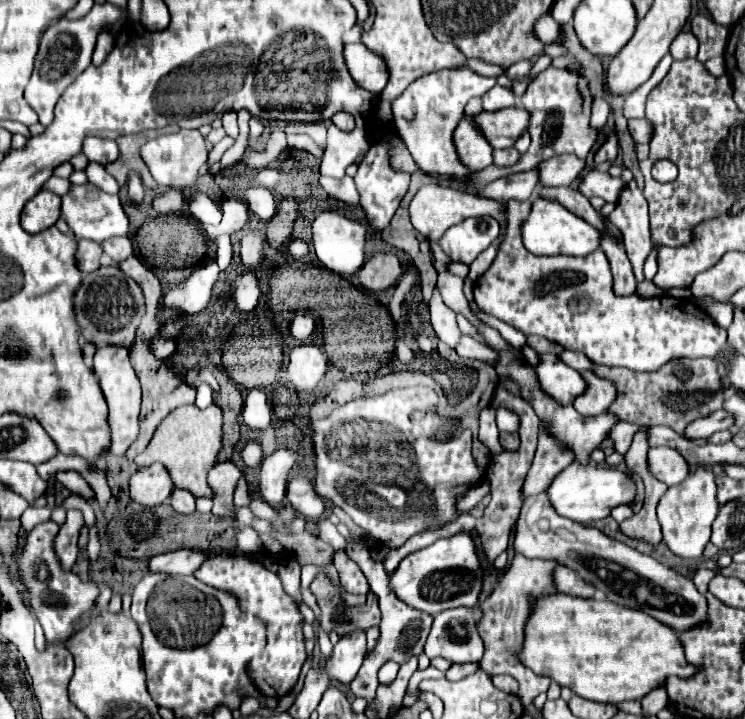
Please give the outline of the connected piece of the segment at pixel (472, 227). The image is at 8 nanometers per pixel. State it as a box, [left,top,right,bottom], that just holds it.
[438,216,500,264]

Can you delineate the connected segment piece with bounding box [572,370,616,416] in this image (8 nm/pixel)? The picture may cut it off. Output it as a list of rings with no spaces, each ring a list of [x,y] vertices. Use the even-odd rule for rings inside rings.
[[[580,370],[580,374],[584,376],[584,380],[588,380],[588,392],[584,392],[584,396],[578,396],[572,402],[572,406],[582,416],[598,416],[600,412],[604,412],[612,404],[614,396],[616,396],[616,390],[610,382],[596,378],[588,370]],[[580,398],[586,398],[586,404],[582,404]]]

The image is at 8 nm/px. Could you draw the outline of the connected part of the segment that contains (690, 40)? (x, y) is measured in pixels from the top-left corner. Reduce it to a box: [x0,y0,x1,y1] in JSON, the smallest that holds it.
[670,30,698,60]

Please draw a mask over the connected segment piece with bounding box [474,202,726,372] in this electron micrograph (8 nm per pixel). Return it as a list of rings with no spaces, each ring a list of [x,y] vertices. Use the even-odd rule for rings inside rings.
[[[510,202],[508,204],[508,230],[506,240],[500,246],[496,262],[476,280],[474,302],[486,314],[508,322],[524,334],[538,334],[548,340],[562,344],[568,350],[584,352],[592,362],[606,366],[624,366],[630,370],[654,372],[672,358],[700,358],[716,356],[720,348],[726,346],[726,330],[720,328],[708,314],[688,300],[678,300],[672,296],[660,298],[638,298],[638,296],[616,296],[612,288],[610,264],[604,252],[596,250],[588,256],[534,256],[530,254],[520,238],[520,224],[530,212],[530,202]]]

